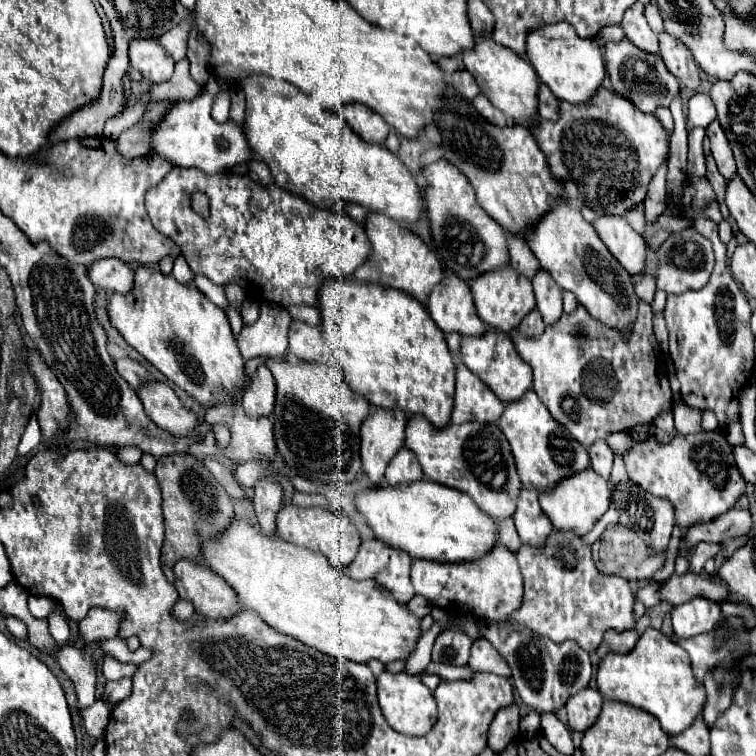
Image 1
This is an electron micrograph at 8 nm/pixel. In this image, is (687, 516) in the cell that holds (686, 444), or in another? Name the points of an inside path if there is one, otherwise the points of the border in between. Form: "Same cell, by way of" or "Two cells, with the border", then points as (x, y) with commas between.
Same cell, by way of (688, 467), (694, 481)

